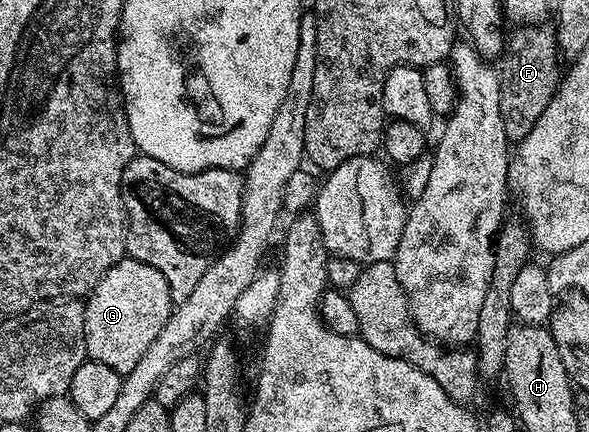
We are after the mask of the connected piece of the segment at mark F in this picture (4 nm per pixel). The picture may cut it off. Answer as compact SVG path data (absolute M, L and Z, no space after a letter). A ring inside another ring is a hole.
M523 24L516 30L519 31L517 31L512 38L510 35L510 37L506 39L505 49L501 55L501 61L498 63L497 69L499 71L501 120L503 121L503 127L505 128L508 139L510 139L512 143L518 144L525 136L529 136L533 124L537 124L537 120L541 120L541 112L545 112L549 100L555 94L555 88L557 85L557 74L555 78L555 72L559 68L561 51L557 44L557 40L555 39L554 25Z

